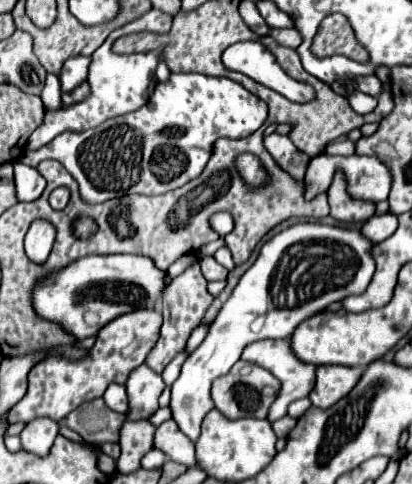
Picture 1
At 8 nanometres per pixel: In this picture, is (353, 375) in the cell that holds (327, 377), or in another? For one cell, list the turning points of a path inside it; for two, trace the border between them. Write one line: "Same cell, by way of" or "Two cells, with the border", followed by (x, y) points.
Same cell, by way of (340, 372)

